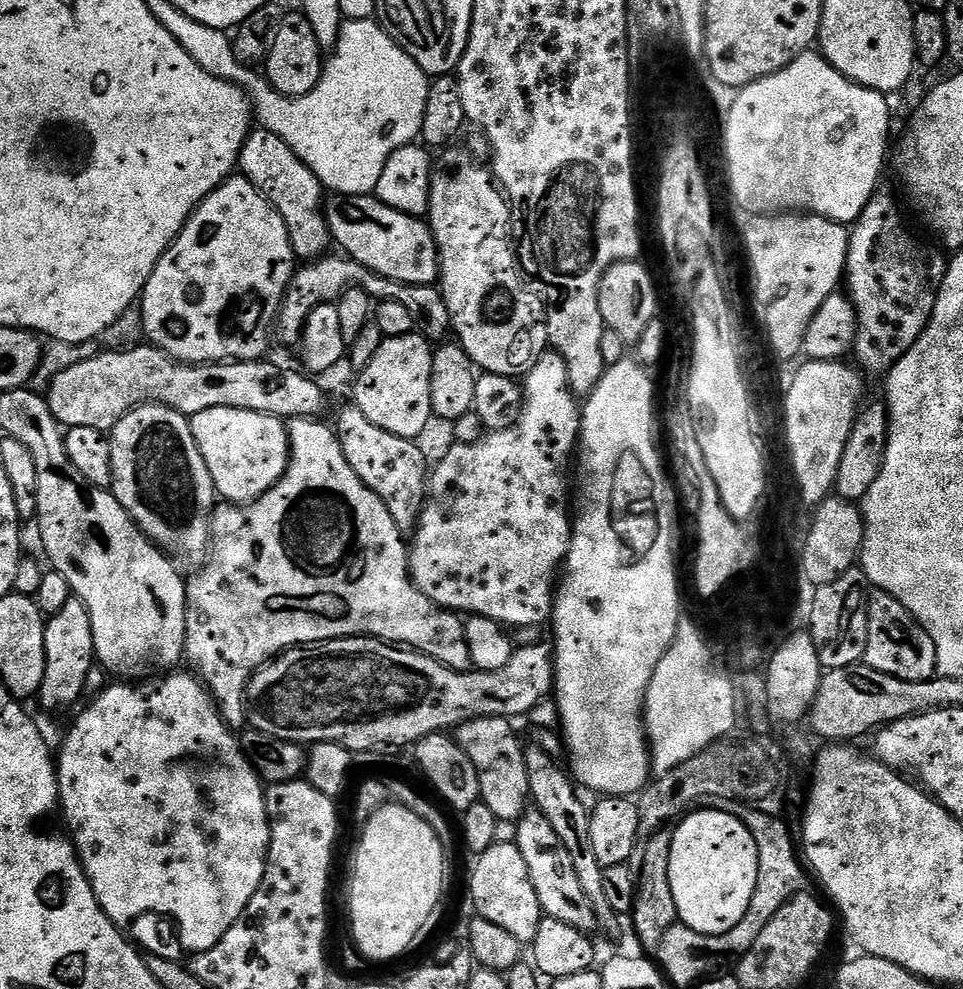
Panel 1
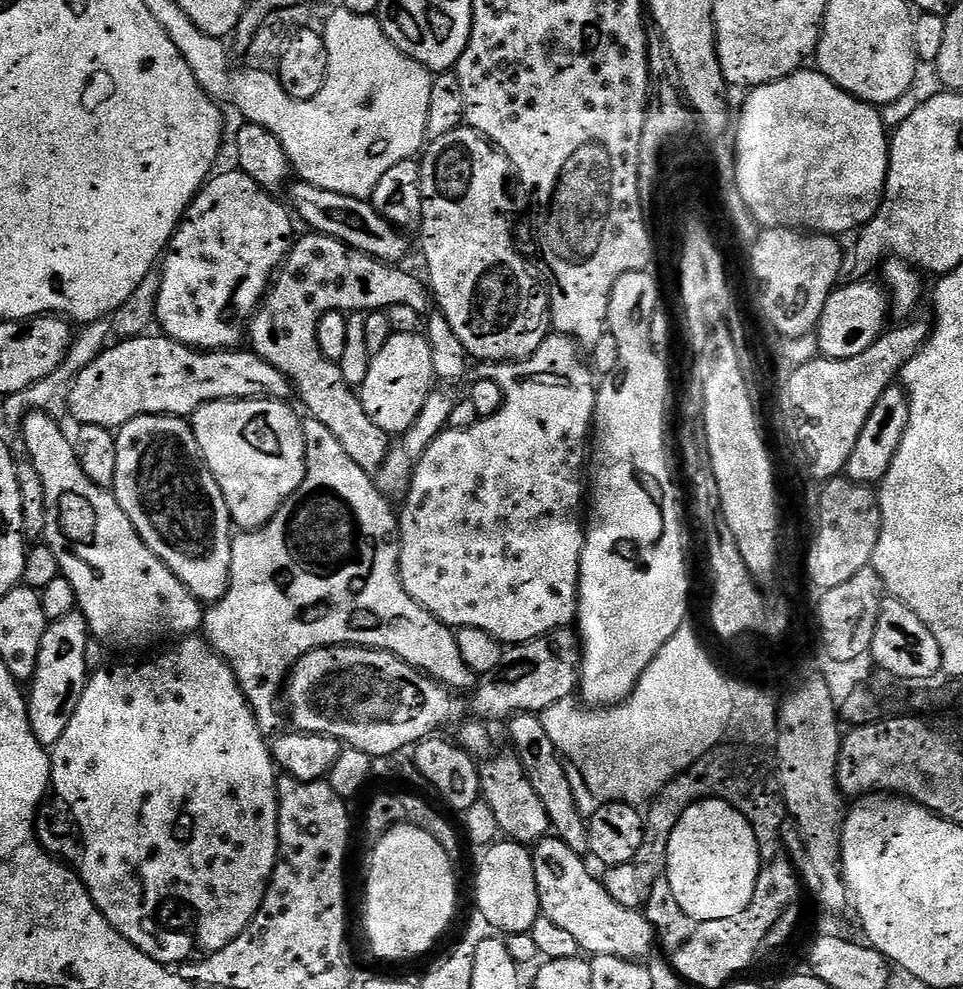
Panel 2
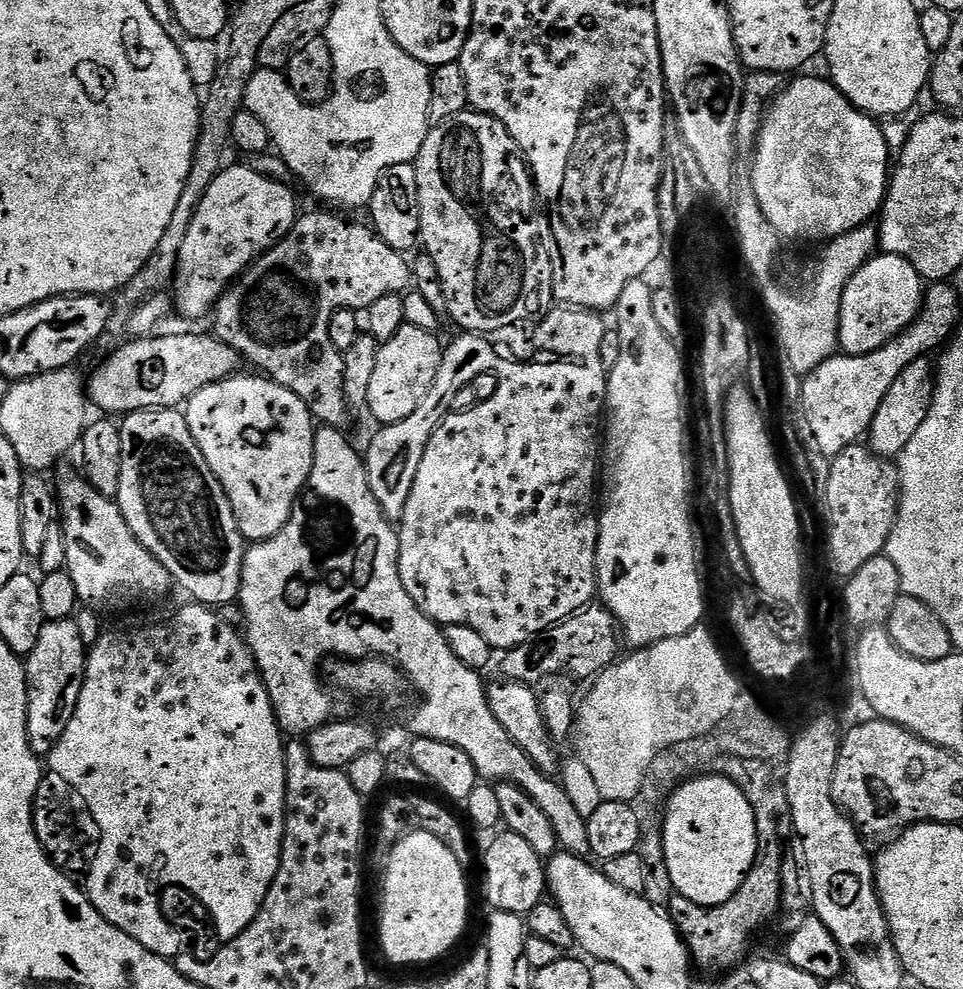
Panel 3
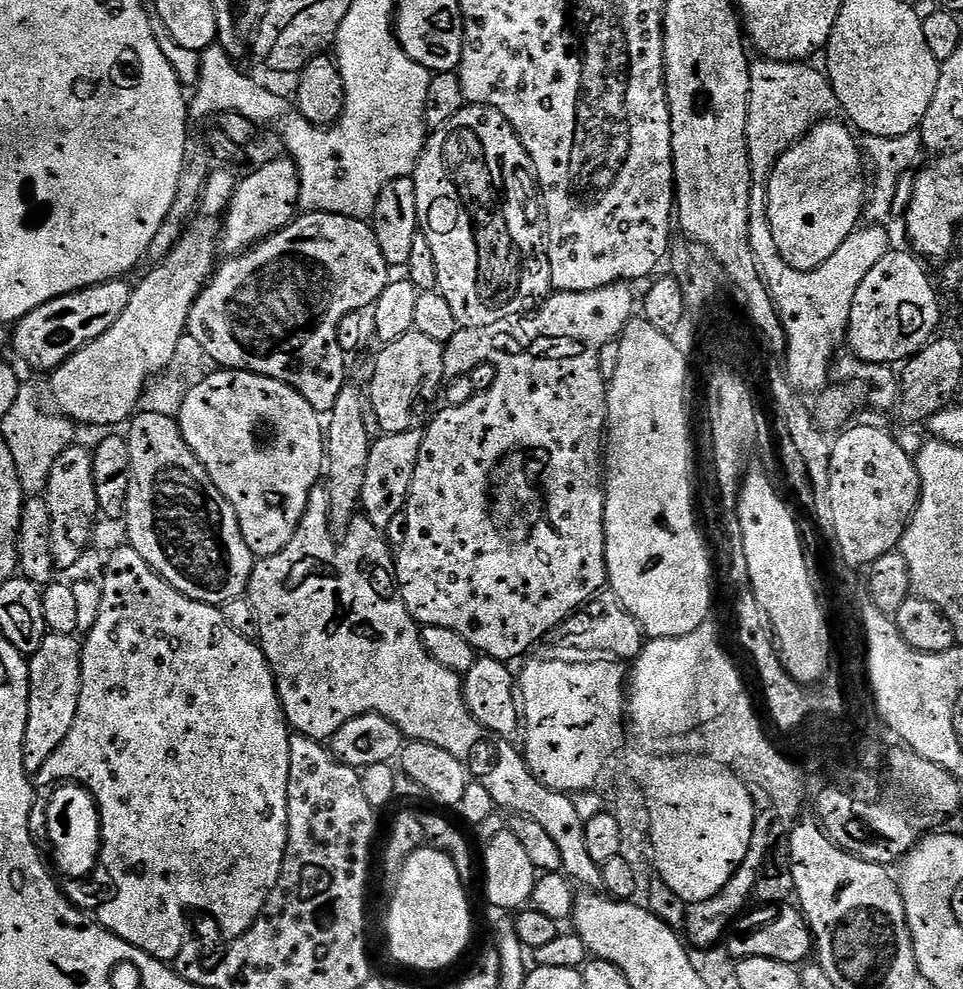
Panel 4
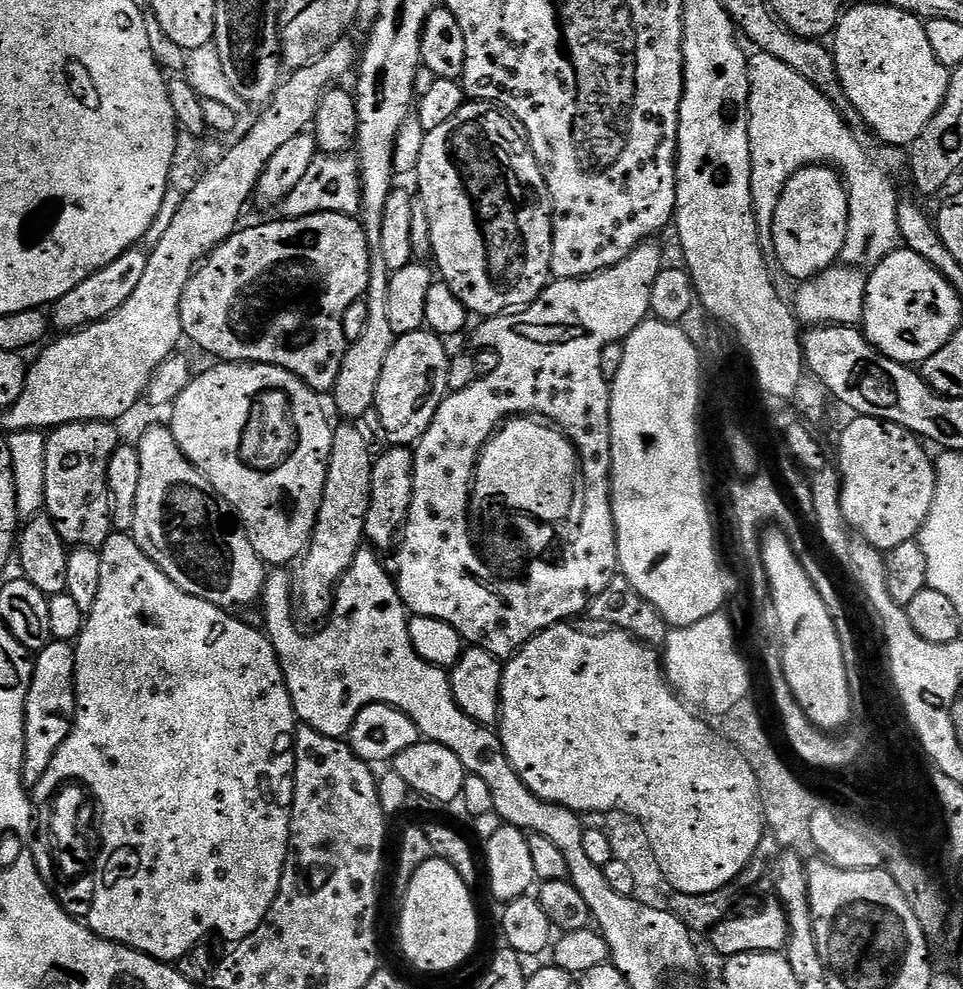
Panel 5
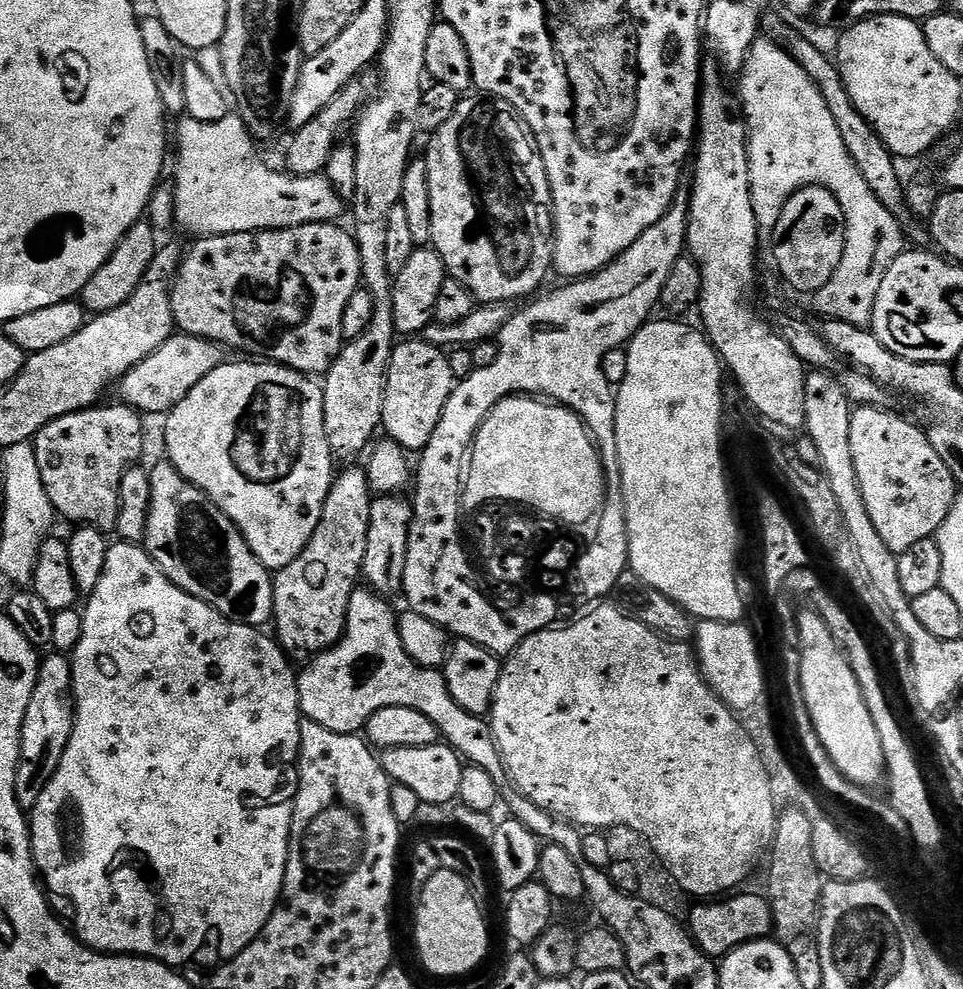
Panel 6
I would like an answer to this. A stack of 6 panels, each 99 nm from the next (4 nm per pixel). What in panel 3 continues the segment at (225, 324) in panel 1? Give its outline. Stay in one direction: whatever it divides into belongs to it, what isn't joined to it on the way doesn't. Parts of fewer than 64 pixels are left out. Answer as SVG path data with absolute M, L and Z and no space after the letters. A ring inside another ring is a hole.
M251 166L225 167L217 174L214 182L210 182L210 190L204 195L194 214L190 230L186 234L186 242L182 242L182 250L178 254L174 277L174 308L177 313L181 312L188 320L200 320L203 316L211 317L216 304L230 285L239 280L275 244L287 238L288 231L295 226L298 219L296 198L292 190L287 185L258 174Z

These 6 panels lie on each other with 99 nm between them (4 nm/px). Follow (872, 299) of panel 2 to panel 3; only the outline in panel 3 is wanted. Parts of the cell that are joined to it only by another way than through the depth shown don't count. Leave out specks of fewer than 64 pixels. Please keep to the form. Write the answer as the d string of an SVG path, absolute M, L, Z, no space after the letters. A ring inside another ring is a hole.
M873 255L844 287L840 303L840 347L846 356L868 355L886 346L920 317L926 284L900 256Z

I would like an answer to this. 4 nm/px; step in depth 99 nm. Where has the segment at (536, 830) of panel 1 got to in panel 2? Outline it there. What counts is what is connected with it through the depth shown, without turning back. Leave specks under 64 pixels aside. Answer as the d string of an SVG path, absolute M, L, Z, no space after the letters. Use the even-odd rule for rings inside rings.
M555 834L537 840L531 853L543 919L567 930L589 957L613 956L640 962L645 959L643 956L651 954L652 944L654 948L657 943L656 933L643 911L627 908L610 898L603 883L597 877L595 880L584 865L585 857L581 853L570 850Z

